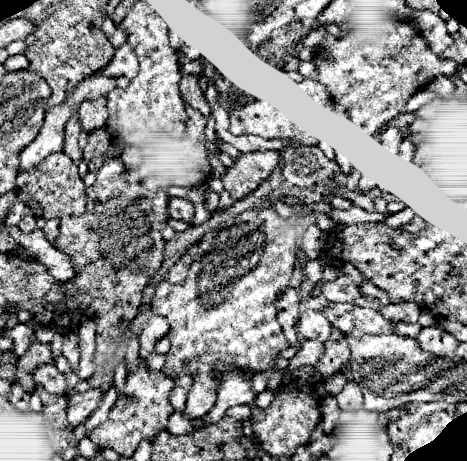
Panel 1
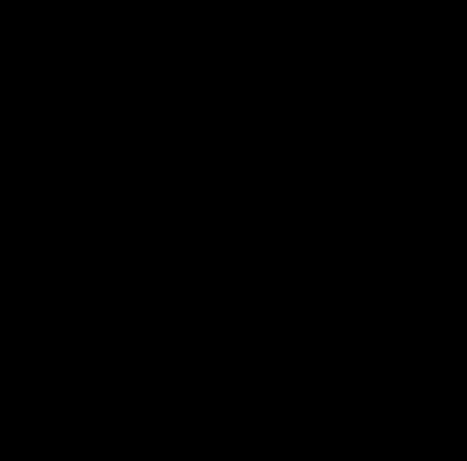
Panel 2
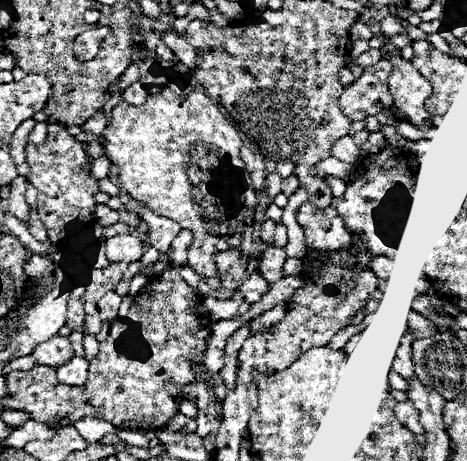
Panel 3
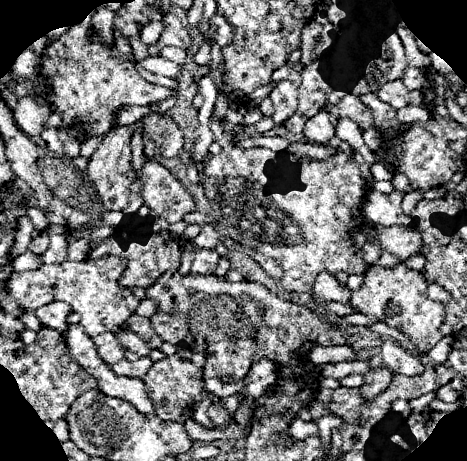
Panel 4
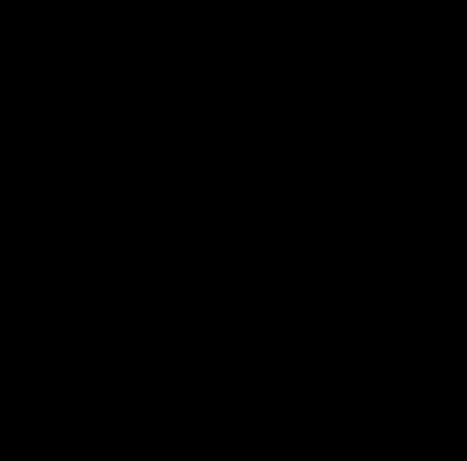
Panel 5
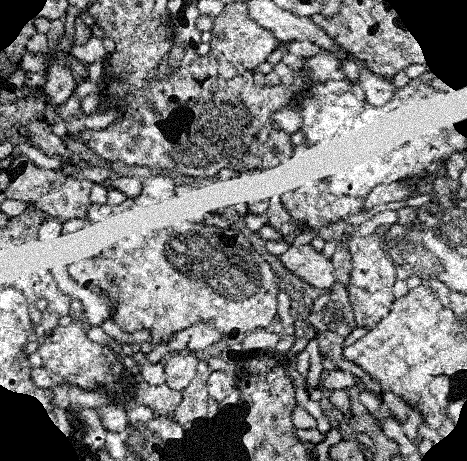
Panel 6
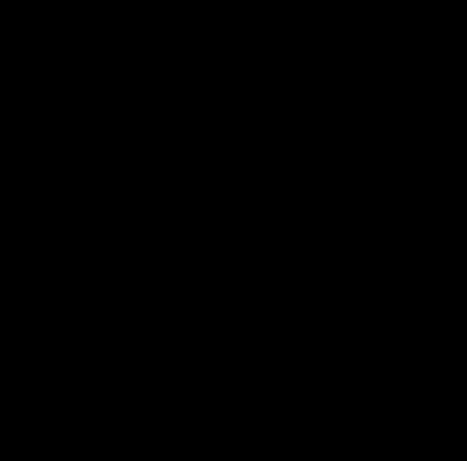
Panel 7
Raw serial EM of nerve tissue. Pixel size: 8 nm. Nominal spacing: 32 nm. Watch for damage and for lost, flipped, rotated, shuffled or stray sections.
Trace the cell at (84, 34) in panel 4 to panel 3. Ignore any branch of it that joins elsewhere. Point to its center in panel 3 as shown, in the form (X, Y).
(306, 421)

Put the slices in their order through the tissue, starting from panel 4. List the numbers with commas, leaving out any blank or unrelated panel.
4, 1, 6, 3

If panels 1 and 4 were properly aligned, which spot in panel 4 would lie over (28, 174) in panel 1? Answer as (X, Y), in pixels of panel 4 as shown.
(164, 411)

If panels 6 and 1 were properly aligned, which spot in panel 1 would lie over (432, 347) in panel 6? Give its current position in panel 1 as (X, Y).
(372, 51)

